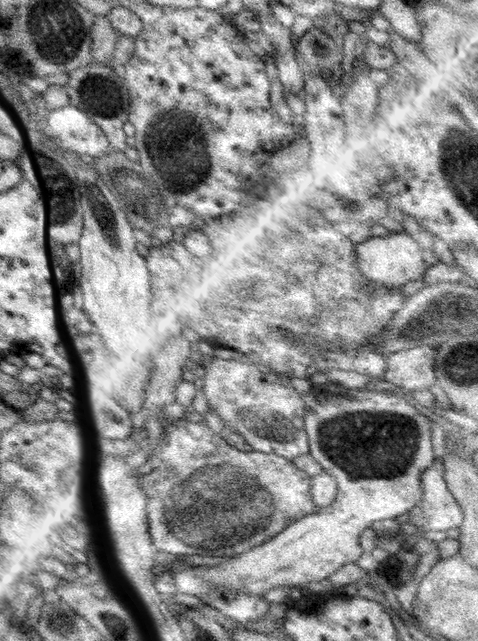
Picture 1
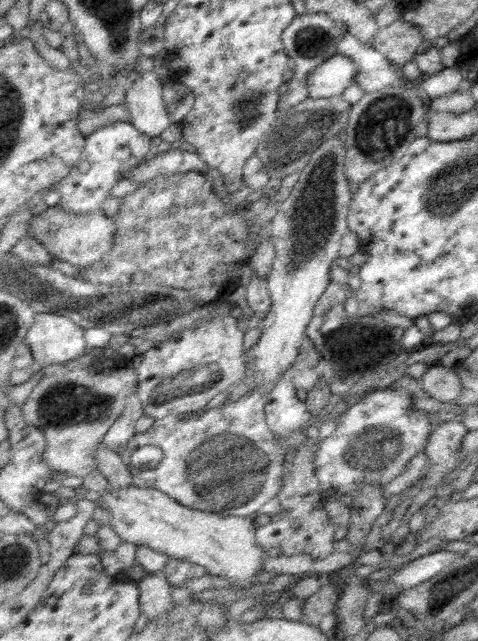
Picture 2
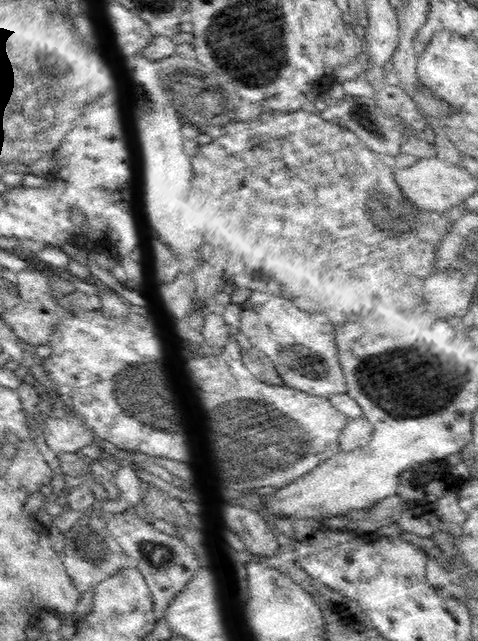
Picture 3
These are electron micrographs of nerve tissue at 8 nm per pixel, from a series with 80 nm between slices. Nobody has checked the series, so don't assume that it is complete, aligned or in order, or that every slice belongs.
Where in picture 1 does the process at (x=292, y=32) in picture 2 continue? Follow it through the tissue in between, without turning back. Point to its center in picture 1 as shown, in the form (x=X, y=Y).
(x=96, y=90)

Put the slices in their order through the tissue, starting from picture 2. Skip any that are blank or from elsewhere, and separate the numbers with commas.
2, 1, 3

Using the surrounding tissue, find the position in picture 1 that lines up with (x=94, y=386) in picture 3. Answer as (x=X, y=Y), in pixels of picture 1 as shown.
(x=36, y=483)

